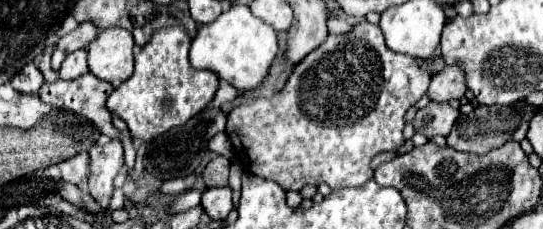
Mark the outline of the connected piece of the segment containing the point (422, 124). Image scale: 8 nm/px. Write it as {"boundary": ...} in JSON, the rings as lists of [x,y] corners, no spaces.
{"boundary":[[[431,101],[427,107],[417,111],[413,125],[415,125],[415,131],[419,131],[427,137],[433,137],[433,135],[447,137],[453,123],[457,121],[457,117],[459,117],[459,109],[453,109],[449,103]]]}

